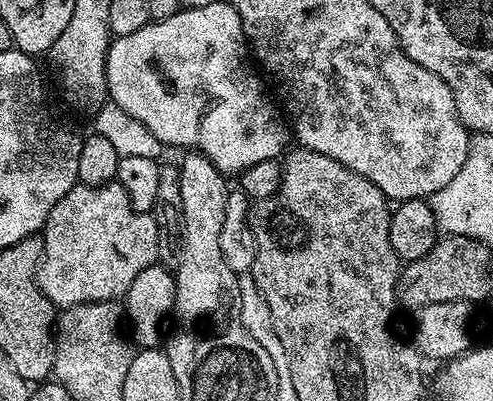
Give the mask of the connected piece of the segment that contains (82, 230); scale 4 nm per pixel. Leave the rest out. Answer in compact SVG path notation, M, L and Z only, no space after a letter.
M118 183L89 187L75 184L49 211L49 219L41 230L44 268L55 265L57 275L47 286L46 294L60 310L81 303L119 301L126 298L129 283L137 279L145 267L156 264L157 223L151 213L138 213Z

